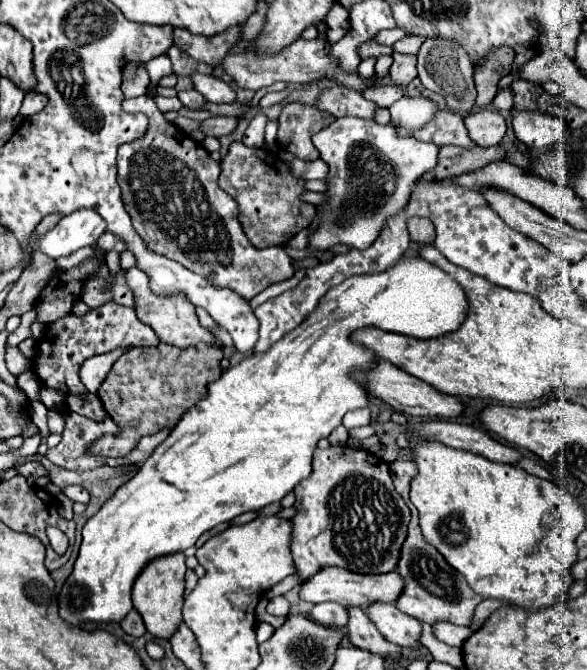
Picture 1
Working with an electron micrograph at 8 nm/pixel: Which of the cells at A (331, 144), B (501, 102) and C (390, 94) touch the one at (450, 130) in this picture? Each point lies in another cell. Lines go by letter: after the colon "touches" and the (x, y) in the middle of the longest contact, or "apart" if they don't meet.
A: touches (427, 141)
B: apart
C: apart

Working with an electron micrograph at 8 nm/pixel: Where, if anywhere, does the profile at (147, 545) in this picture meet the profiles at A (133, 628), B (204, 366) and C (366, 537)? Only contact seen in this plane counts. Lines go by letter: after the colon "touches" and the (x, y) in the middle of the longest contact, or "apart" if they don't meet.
A: touches (126, 614)
B: touches (197, 403)
C: touches (309, 473)

